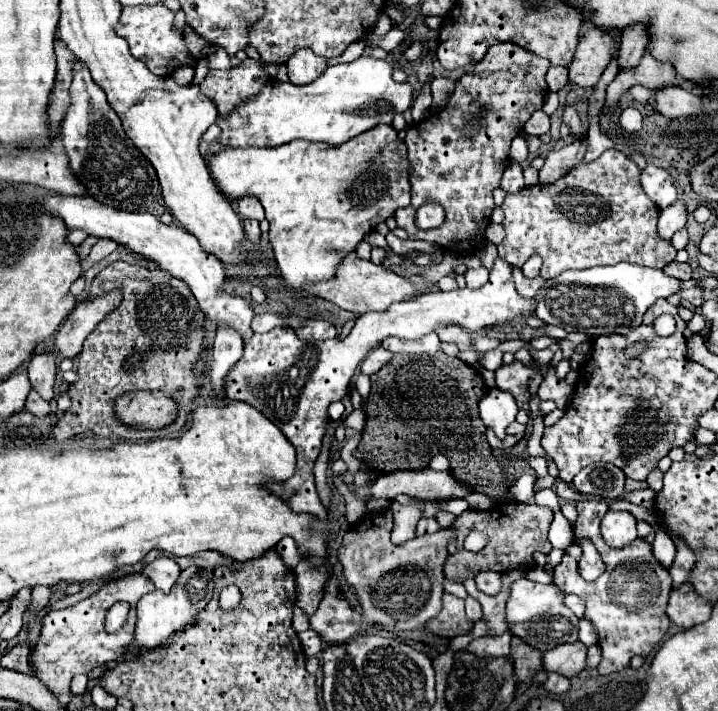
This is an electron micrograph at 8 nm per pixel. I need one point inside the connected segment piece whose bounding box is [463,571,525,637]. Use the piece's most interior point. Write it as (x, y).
(493, 607)

